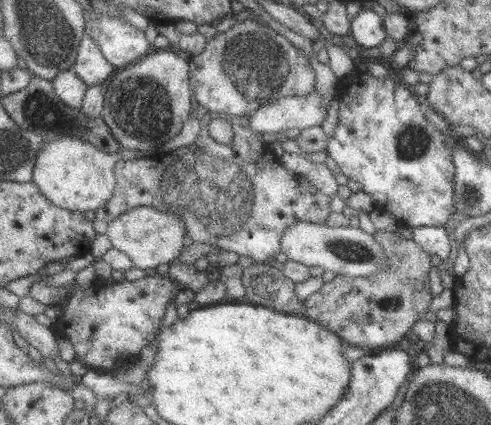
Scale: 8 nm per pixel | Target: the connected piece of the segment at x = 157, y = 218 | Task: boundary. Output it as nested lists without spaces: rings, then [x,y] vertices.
[[[138,206],[110,221],[105,228],[105,234],[111,247],[123,252],[136,268],[156,268],[160,264],[170,264],[182,251],[185,228],[183,218],[176,215],[166,215],[154,208]]]

